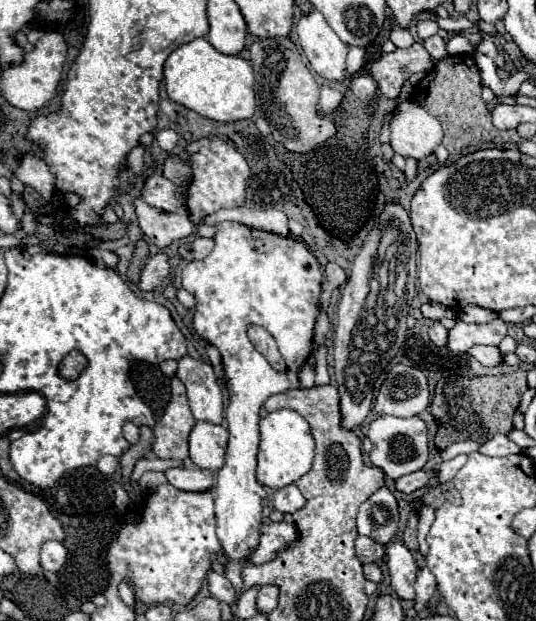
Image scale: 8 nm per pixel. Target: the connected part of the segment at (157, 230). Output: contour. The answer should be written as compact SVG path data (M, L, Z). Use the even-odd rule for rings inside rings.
M142 198L136 200L136 214L142 232L152 238L158 248L166 248L178 238L190 236L196 228L196 224L192 224L184 214L162 212L154 206L148 206Z

